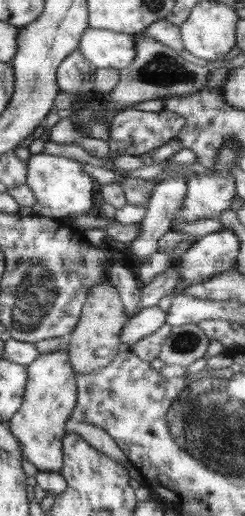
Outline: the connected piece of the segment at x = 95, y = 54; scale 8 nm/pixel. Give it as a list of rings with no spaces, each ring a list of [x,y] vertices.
[[[88,27],[79,42],[79,52],[96,69],[122,69],[135,56],[135,37],[123,32]]]

